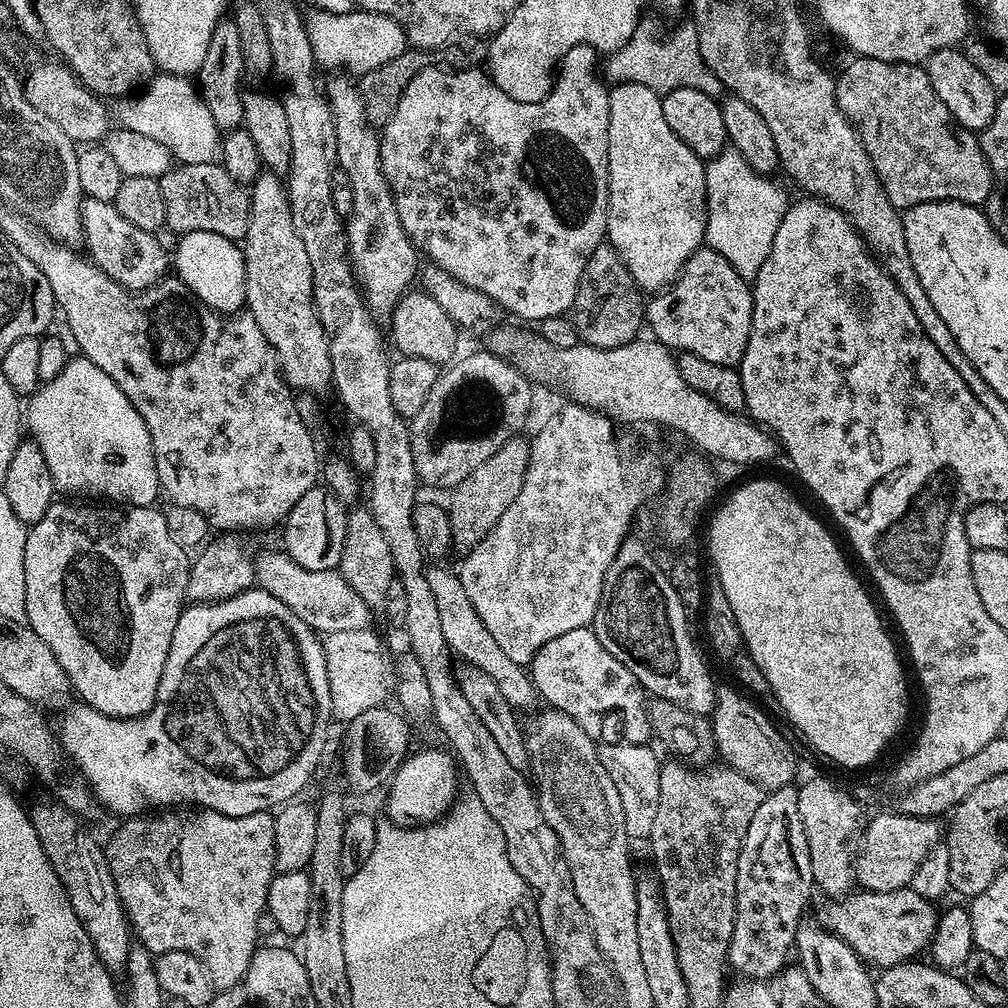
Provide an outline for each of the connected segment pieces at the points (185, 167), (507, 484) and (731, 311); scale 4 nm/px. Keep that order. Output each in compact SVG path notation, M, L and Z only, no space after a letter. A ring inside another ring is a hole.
M219 162L200 165L180 163L170 167L167 173L159 177L162 202L166 202L167 227L177 234L213 231L232 241L243 241L248 226L249 189L234 182L234 178L230 178L230 174Z
M520 434L512 436L451 491L451 503L447 509L453 547L457 553L470 552L494 528L507 507L514 502L522 488L522 482L525 481L530 448L531 443L527 437Z
M702 246L682 266L667 288L655 293L646 304L647 331L673 353L698 354L714 366L736 368L746 354L752 321L752 289L713 248Z

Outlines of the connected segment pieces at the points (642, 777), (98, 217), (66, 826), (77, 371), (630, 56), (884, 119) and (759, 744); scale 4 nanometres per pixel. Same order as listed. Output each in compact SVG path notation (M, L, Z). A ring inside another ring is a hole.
M621 740L614 742L614 744L604 742L597 747L599 761L605 767L606 774L610 775L611 782L617 787L629 839L649 839L655 815L658 812L661 763L656 760L652 750L645 744L630 744Z
M85 199L80 205L80 217L82 218L82 230L84 231L83 247L88 247L92 263L97 264L101 270L114 282L118 282L123 288L129 288L131 292L141 292L164 279L170 268L170 256L157 242L155 235L146 230L138 230L122 214L118 214L115 203L107 204L101 200Z
M59 802L51 803L31 805L30 808L32 824L38 830L42 850L46 850L46 858L50 858L50 866L54 866L58 882L62 882L70 898L70 906L74 906L74 914L78 914L78 922L82 922L86 934L90 934L90 942L102 966L113 974L123 973L126 958L134 946L134 934L110 874L101 841L96 841L84 829L87 828L85 821L79 816L63 808Z
M85 356L69 359L58 378L43 381L32 393L26 404L26 428L32 431L29 432L31 439L38 442L42 455L46 457L46 466L50 466L52 481L61 493L73 492L76 498L93 496L96 502L133 508L147 508L155 505L156 499L161 499L162 489L150 430L146 430L142 414L138 414L130 398L118 390L118 382L114 382L110 374L98 370L98 366Z
M648 18L641 19L636 32L616 52L607 53L602 64L602 76L609 85L638 82L638 86L650 86L650 90L666 93L679 88L702 90L717 98L725 95L726 89L722 82L702 62L702 54L698 50L698 34L692 22L680 24L673 32L663 36L660 28Z
M856 56L845 66L844 73L841 76L837 75L835 77L835 82L836 101L840 107L840 113L856 128L856 133L862 142L862 146L866 146L866 154L870 154L870 162L874 162L874 170L886 190L886 198L890 198L890 202L895 208L907 210L919 204L934 202L935 200L957 200L963 204L974 204L977 206L982 206L988 201L988 195L992 193L992 171L986 162L986 154L982 154L982 146L980 145L977 133L970 128L957 127L952 116L946 110L942 98L938 98L938 94L934 94L934 86L930 86L930 78L927 71L920 64L878 62L874 58Z
M724 686L717 687L716 690L716 705L710 719L719 759L765 790L789 787L796 776L795 750L788 745L787 738L772 725L771 718L756 705L759 703L743 691L740 692Z

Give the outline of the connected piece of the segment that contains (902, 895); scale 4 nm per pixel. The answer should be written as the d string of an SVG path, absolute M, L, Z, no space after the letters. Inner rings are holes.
M911 886L889 892L856 890L847 896L828 898L820 908L819 923L849 944L865 964L883 970L895 964L909 963L920 951L927 949L936 933L938 908L933 901L922 898Z

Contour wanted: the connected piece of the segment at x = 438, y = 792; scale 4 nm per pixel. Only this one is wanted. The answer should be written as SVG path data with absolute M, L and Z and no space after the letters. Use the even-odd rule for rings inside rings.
M424 748L421 752L413 751L392 777L390 787L387 789L389 792L388 812L386 812L387 819L391 820L392 823L403 828L418 828L425 824L433 824L435 820L441 820L456 803L458 799L458 791L456 792L458 764L451 751L441 748Z

